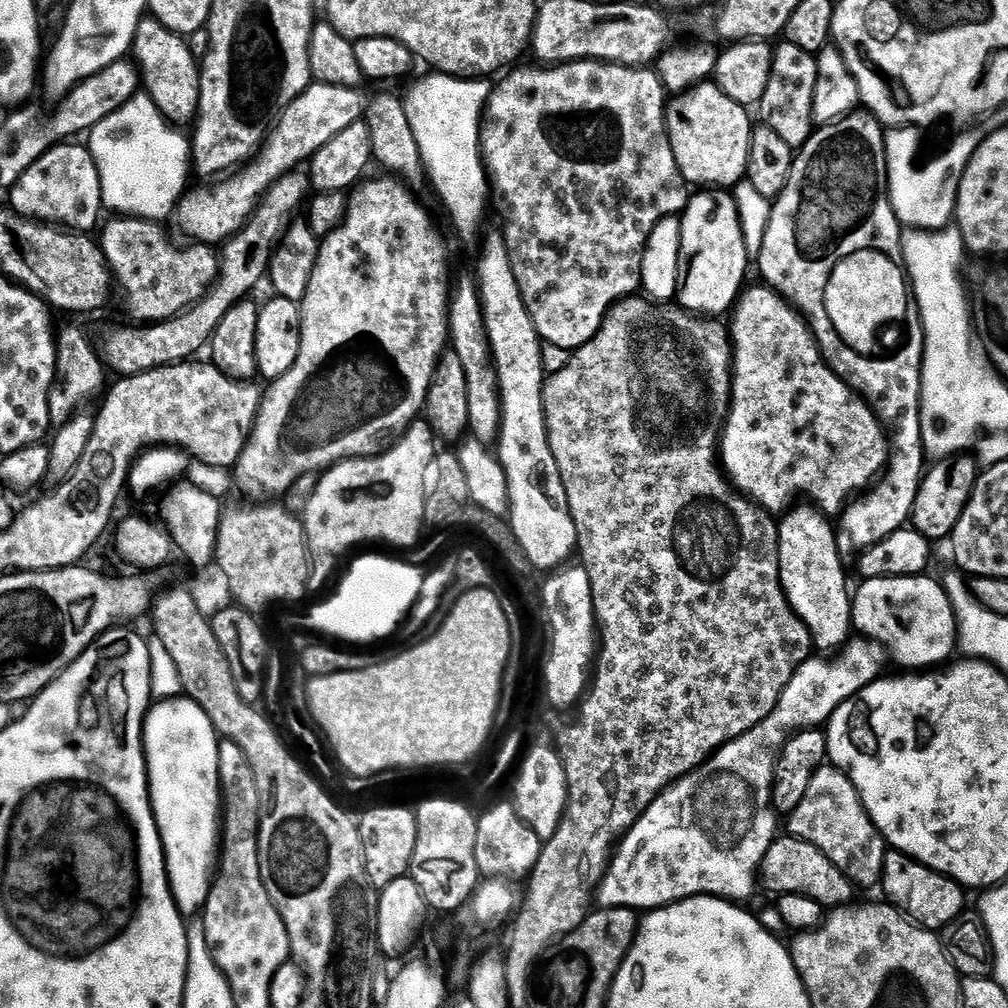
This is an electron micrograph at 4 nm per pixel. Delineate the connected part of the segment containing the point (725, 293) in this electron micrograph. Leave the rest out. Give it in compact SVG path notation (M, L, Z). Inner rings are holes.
M700 190L689 199L680 216L682 230L682 250L678 262L678 282L676 283L676 300L679 307L693 314L720 318L735 305L736 297L745 287L744 275L748 272L750 257L746 242L742 242L742 222L738 218L738 208L728 190Z

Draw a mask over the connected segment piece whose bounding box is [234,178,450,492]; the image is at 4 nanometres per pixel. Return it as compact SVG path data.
M371 178L365 179L363 183L361 183L359 187L357 187L355 191L348 196L348 213L344 215L343 222L328 236L323 237L320 246L320 253L318 254L318 262L314 268L314 274L312 274L310 278L310 286L306 286L306 294L304 295L303 300L299 301L300 313L302 314L302 342L300 343L300 349L298 350L298 358L294 358L294 366L290 366L290 370L286 370L286 374L282 374L282 378L273 380L267 385L268 388L266 388L266 391L263 393L260 402L260 412L256 416L256 425L254 425L252 428L250 438L242 450L240 461L234 465L235 475L240 475L246 483L253 484L253 486L256 488L264 488L272 492L286 492L288 489L291 489L293 484L295 484L297 478L306 472L311 470L324 470L341 460L359 458L361 456L369 455L370 450L375 449L372 447L374 447L375 444L387 434L387 432L392 432L395 430L395 428L400 428L399 430L407 429L408 425L421 415L422 409L428 403L428 391L432 385L432 375L436 369L436 363L438 363L440 360L441 352L449 343L448 305L450 295L450 278L448 282L448 252L446 249L444 249L444 240L439 236L438 233L436 233L436 228L434 225L432 225L432 220L430 217L428 217L427 210L424 209L423 206L411 196L413 193L409 191L409 189L405 187L405 185L401 183L399 179L384 179L388 180L371 180Z

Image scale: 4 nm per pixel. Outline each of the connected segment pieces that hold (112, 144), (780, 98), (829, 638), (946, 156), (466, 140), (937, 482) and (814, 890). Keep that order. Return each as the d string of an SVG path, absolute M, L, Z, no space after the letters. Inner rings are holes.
M135 94L127 102L128 108L121 105L119 108L102 118L93 126L86 140L86 147L92 153L94 162L98 166L100 185L104 195L104 204L114 208L118 214L141 216L145 220L157 222L167 221L167 216L177 211L180 198L184 195L188 184L188 168L190 172L190 140L187 135L175 132L173 125L169 123L160 107L157 106L151 96L147 94Z
M785 39L775 45L772 54L770 80L766 82L766 94L762 94L758 111L763 127L774 130L793 150L798 150L812 136L814 131L814 86L818 82L818 66L813 53L794 46L794 42Z
M793 507L783 513L779 521L780 581L782 590L798 618L810 630L815 651L836 654L848 643L854 632L852 623L852 596L844 577L844 560L837 529L833 521L819 508ZM832 652L832 653L828 653Z
M911 126L891 129L885 135L886 162L888 163L888 196L892 200L892 209L896 212L901 225L905 229L943 229L951 225L956 211L954 194L960 185L962 174L974 154L978 140L977 137L960 136L937 160L924 164L919 168L916 165L916 151L920 148L921 133Z
M428 74L403 97L414 142L418 142L427 183L432 184L438 199L444 203L456 232L464 240L472 240L480 230L484 206L490 192L490 177L480 148L480 129L493 81L488 78Z
M968 450L937 459L932 465L925 471L924 479L920 482L918 498L914 498L910 524L930 542L947 541L954 526L958 526L958 518L962 518L962 510L966 510L966 502L970 502L970 494L982 468L977 457Z
M787 834L772 843L762 865L763 883L768 883L776 894L804 893L825 906L853 903L852 880L847 874L847 871L838 870L837 865L818 846Z

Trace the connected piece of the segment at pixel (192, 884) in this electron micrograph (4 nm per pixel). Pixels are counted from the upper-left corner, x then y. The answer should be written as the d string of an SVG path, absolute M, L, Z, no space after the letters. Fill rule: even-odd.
M173 698L153 703L148 709L147 716L144 717L144 756L148 759L148 793L152 798L152 813L156 815L156 825L162 838L164 847L164 861L168 867L168 882L172 885L172 896L176 899L181 913L188 912L199 913L208 901L208 891L212 889L214 873L218 868L218 849L222 844L222 793L220 790L220 763L218 762L218 750L220 749L220 740L218 733L210 722L206 710L198 706L192 700L187 698Z

